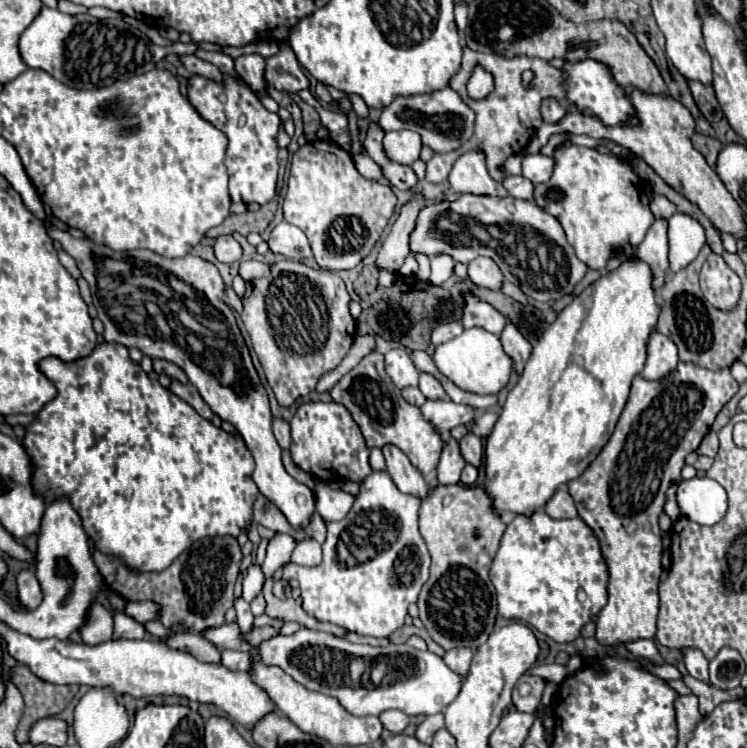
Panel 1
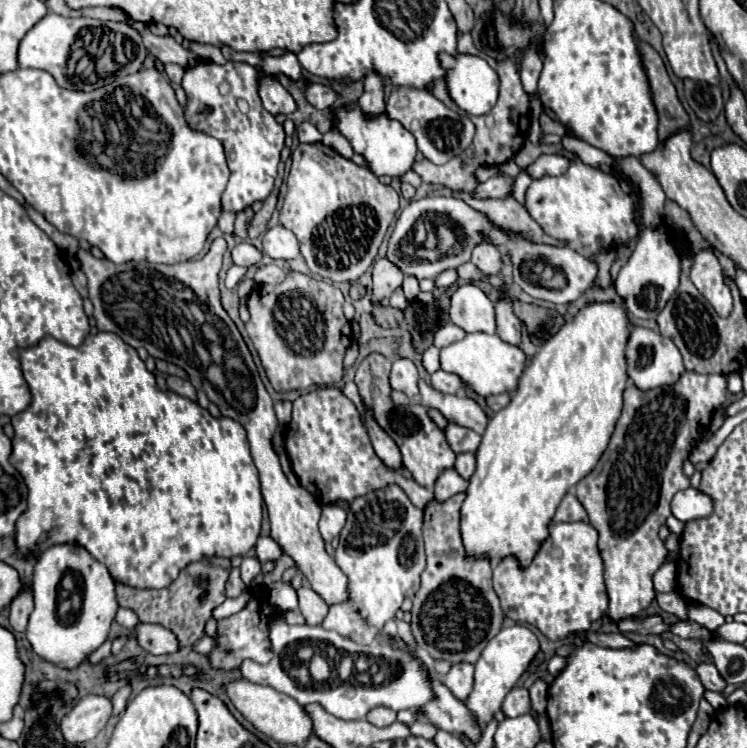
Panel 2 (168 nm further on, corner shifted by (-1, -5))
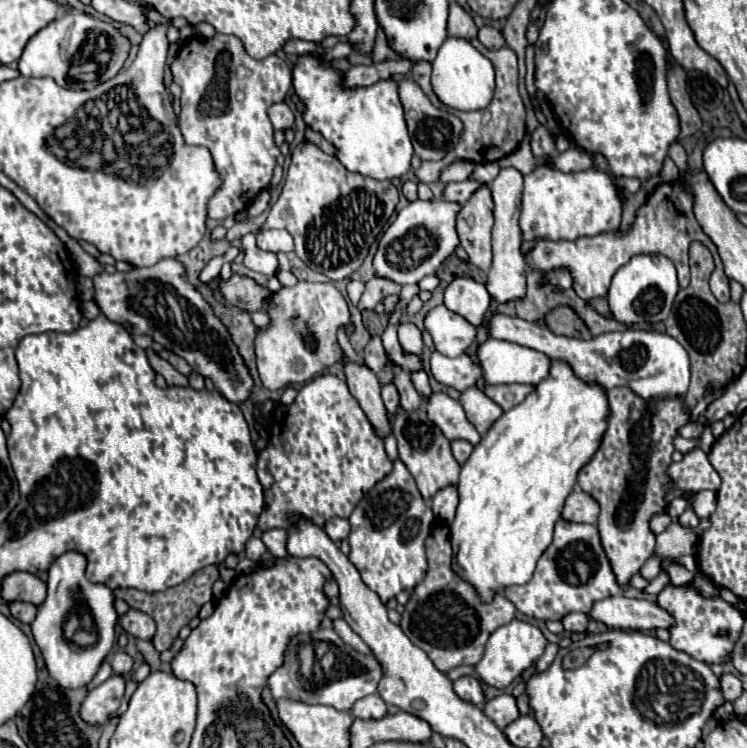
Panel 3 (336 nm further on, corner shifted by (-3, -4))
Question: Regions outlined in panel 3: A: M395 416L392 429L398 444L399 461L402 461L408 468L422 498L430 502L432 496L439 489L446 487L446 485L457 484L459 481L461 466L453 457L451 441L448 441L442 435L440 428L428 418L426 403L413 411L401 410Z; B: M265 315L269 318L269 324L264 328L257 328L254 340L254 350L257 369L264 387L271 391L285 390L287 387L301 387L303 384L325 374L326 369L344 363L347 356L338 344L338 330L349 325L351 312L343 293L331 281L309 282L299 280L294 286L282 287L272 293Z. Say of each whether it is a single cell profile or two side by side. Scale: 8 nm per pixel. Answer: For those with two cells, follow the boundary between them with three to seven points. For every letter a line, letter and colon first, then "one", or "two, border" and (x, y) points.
A: one
B: one

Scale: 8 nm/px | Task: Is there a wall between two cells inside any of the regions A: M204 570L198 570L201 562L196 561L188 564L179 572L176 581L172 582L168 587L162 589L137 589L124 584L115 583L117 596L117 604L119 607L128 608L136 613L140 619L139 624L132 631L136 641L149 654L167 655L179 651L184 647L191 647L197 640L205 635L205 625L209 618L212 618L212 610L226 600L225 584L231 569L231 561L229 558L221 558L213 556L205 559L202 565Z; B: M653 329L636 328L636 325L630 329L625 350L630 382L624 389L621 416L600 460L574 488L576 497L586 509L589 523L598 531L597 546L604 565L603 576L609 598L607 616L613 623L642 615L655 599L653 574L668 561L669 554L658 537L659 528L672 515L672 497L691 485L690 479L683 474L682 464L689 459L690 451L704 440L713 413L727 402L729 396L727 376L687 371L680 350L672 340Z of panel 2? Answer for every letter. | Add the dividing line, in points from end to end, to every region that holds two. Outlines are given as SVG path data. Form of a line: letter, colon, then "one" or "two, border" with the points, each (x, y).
A: two, border (140, 622), (144, 621), (163, 625), (175, 636), (179, 648)
B: two, border (687, 371), (674, 383), (651, 389), (643, 390), (630, 382)

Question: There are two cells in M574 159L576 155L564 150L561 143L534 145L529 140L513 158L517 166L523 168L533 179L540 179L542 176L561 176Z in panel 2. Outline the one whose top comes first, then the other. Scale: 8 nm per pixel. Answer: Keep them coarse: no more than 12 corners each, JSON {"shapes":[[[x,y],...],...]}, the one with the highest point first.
{"shapes":[[[528,140],[513,160],[524,169],[540,155],[562,154],[570,161],[576,155],[564,150],[561,143],[534,145]],[[542,154],[524,168],[533,179],[561,176],[571,161],[562,154]]]}

